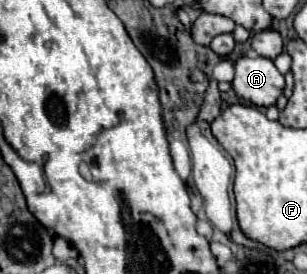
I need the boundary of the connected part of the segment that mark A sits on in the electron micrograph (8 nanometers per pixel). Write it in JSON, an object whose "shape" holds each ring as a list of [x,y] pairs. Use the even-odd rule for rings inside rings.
{"shape":[[[242,56],[234,62],[234,92],[256,106],[272,106],[284,90],[284,76],[270,58]]]}

